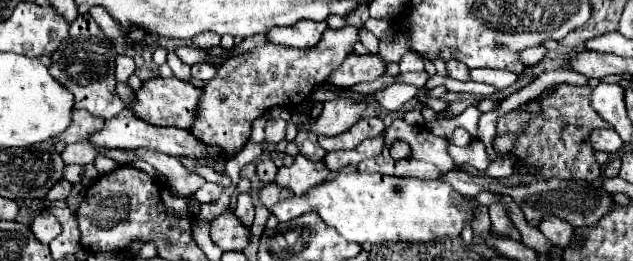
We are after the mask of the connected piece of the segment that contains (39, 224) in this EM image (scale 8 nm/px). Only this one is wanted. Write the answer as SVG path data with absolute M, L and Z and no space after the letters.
M42 214L42 216L34 218L32 230L34 230L34 234L40 242L50 244L62 232L62 226L60 226L60 222L56 220L54 214Z

